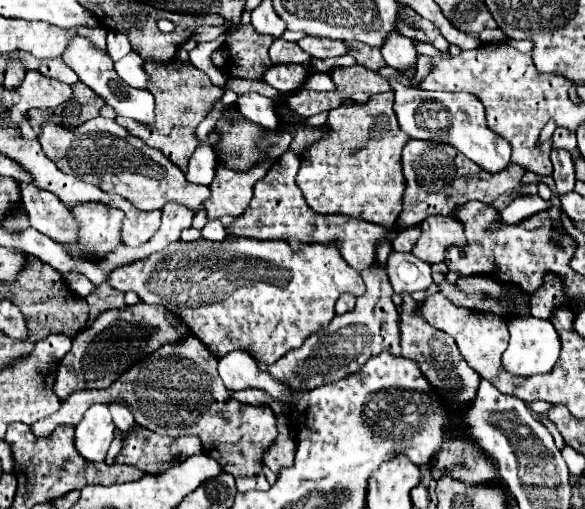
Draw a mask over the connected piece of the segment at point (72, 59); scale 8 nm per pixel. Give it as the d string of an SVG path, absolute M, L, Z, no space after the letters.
M74 38L74 42L68 46L68 50L64 52L62 58L80 76L80 82L84 82L88 88L92 88L108 106L112 106L116 110L118 116L126 116L126 118L132 118L132 120L136 120L140 124L148 124L148 126L154 122L154 98L152 98L150 90L132 88L126 82L122 82L118 72L114 70L112 58L100 50L92 50L92 44L86 38Z

